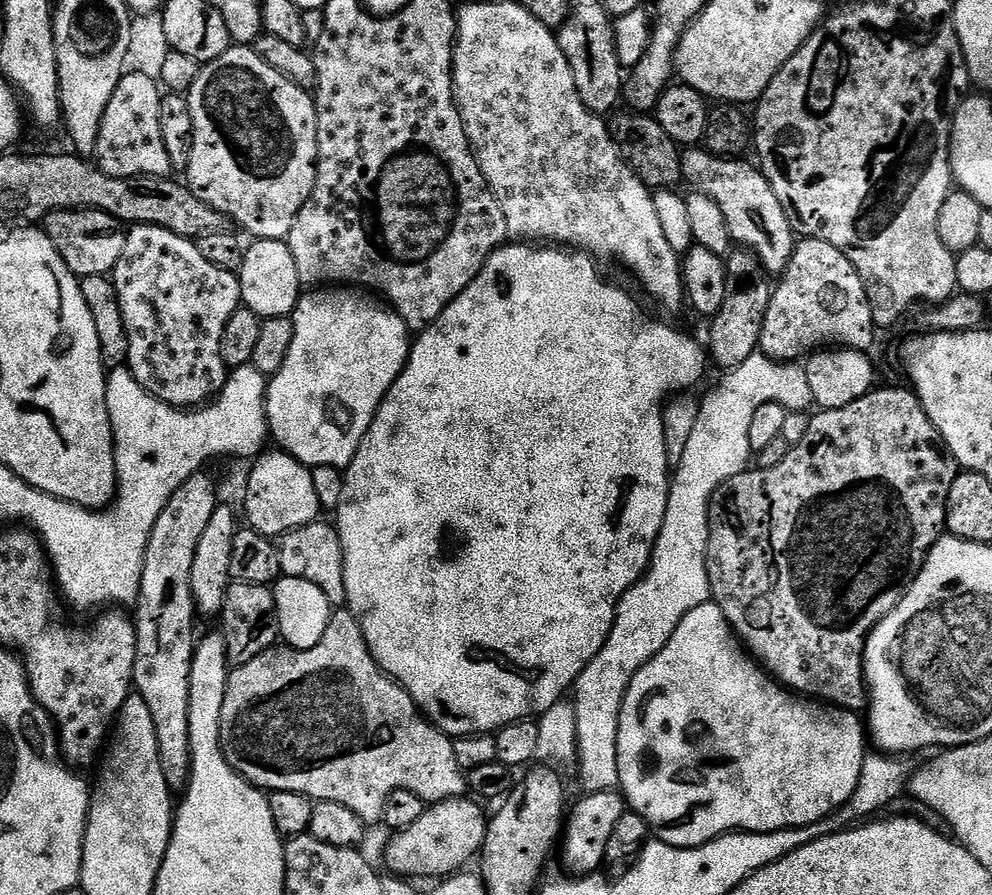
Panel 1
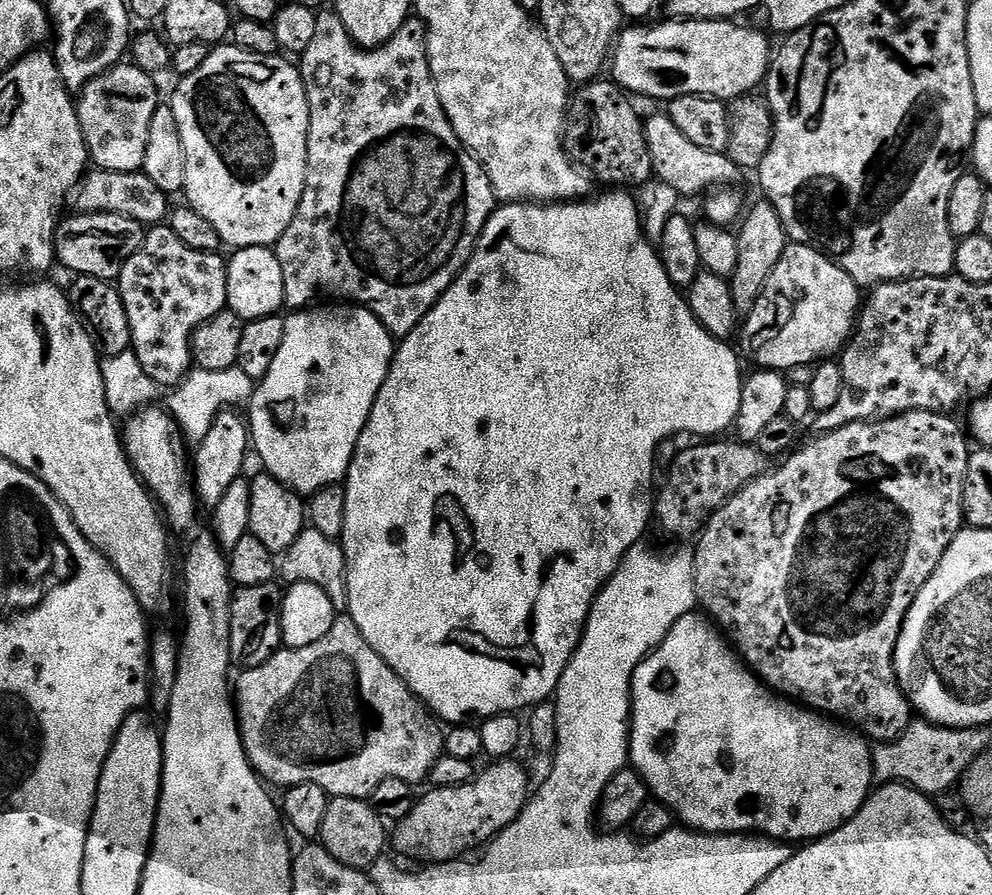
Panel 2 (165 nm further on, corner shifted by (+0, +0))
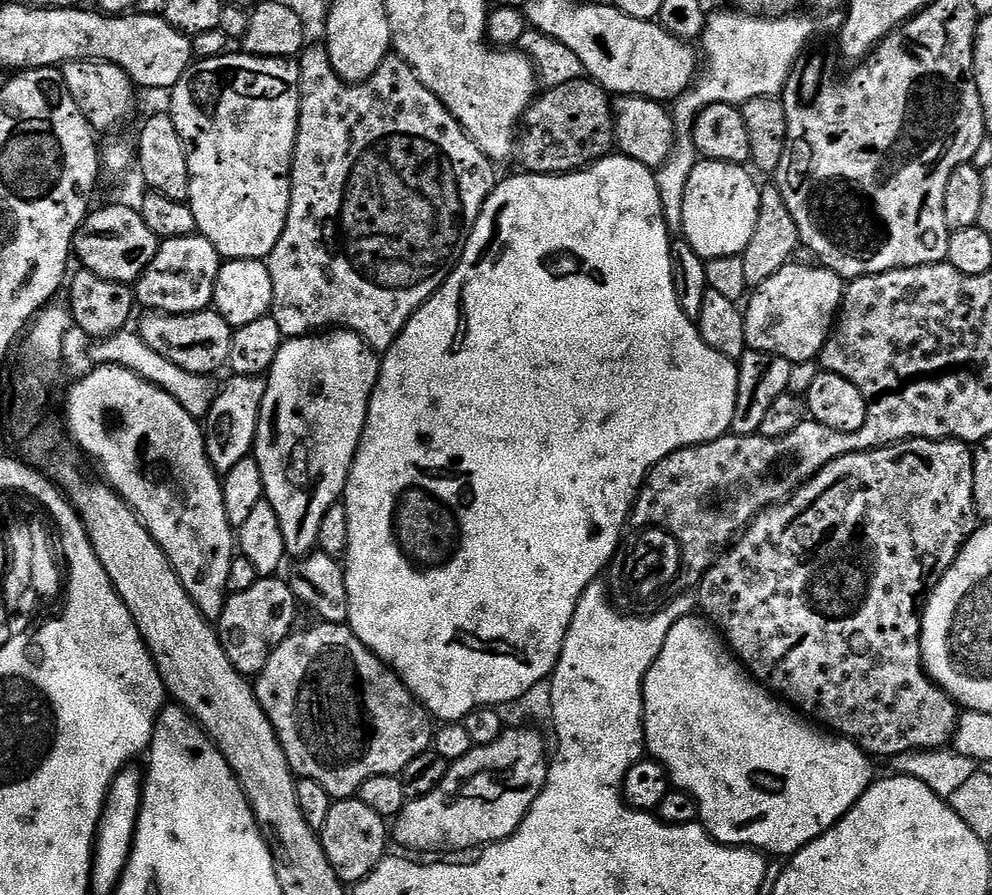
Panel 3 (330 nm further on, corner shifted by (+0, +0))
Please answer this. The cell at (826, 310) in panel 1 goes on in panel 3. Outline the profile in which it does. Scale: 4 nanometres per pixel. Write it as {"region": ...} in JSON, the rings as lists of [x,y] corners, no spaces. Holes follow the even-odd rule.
{"region":[[[793,262],[783,267],[773,278],[768,278],[762,286],[753,291],[744,310],[744,329],[746,340],[751,351],[770,352],[776,356],[784,357],[793,364],[816,360],[825,342],[831,335],[843,303],[844,289],[846,287],[843,277],[818,264],[808,266]]]}

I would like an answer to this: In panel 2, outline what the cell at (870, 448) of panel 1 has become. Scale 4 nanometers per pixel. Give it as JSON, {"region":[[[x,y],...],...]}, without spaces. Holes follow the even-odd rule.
{"region":[[[902,412],[888,420],[859,420],[833,432],[817,435],[817,440],[812,440],[809,444],[801,443],[781,463],[785,463],[781,468],[773,467],[763,476],[751,480],[742,490],[735,492],[719,510],[712,513],[703,532],[695,541],[697,544],[694,547],[692,565],[697,605],[701,609],[705,608],[703,611],[727,637],[740,659],[771,691],[805,709],[855,726],[869,741],[877,745],[897,740],[914,719],[912,705],[904,697],[900,683],[896,680],[896,643],[914,598],[922,590],[922,586],[926,586],[930,574],[938,570],[942,554],[946,554],[950,542],[954,542],[954,538],[966,524],[964,483],[970,440],[962,424],[960,429],[959,422],[952,419],[956,418],[943,412]]]}

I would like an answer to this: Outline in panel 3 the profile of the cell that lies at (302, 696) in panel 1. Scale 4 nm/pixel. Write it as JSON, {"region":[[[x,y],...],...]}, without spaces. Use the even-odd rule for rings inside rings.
{"region":[[[320,622],[317,625],[317,628],[312,628],[309,632],[297,631],[295,634],[285,638],[282,646],[278,646],[278,650],[274,650],[274,654],[270,654],[270,662],[266,662],[266,666],[261,670],[259,676],[255,677],[254,687],[262,710],[266,710],[266,714],[282,742],[282,750],[290,762],[293,773],[301,780],[318,782],[318,786],[322,786],[322,790],[326,790],[332,795],[333,801],[346,800],[355,797],[359,793],[362,782],[366,782],[366,778],[374,778],[374,774],[399,776],[406,765],[414,762],[414,758],[418,758],[418,754],[429,751],[434,744],[434,720],[424,709],[424,705],[401,682],[399,676],[370,651],[353,634],[352,629],[347,624]]]}

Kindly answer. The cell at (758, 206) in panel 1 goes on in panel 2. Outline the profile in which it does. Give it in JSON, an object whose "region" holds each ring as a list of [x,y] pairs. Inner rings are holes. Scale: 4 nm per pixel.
{"region":[[[666,114],[647,117],[644,120],[644,133],[655,179],[666,186],[674,186],[681,198],[700,195],[703,197],[717,186],[734,185],[732,183],[742,176],[742,169],[729,156],[723,152],[711,152],[694,146],[694,142],[690,142],[690,138],[685,138]]]}

